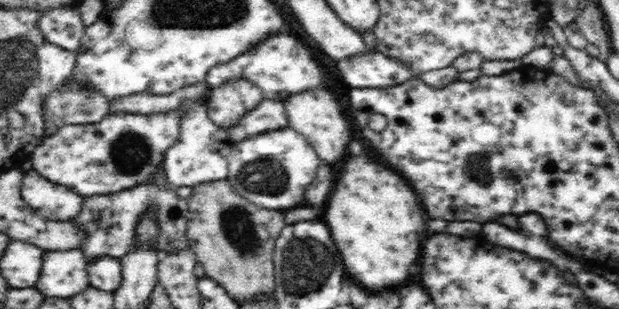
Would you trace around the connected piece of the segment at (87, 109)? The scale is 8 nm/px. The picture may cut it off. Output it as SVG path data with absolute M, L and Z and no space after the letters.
M67 76L56 88L53 88L41 101L42 125L45 136L56 134L69 124L97 123L110 113L110 102L100 88L79 82L73 76Z

